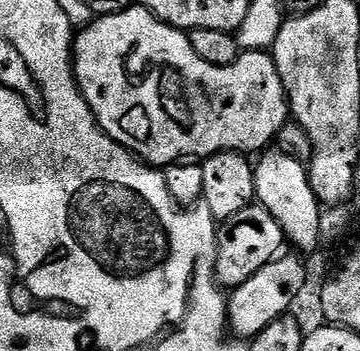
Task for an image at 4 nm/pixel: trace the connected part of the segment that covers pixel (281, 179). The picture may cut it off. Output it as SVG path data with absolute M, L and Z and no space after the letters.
M273 147L256 158L253 174L257 188L256 200L267 211L271 211L271 215L275 215L275 221L283 227L286 242L302 254L311 252L316 245L320 246L322 244L320 219L323 206L309 182L308 168L291 155Z

